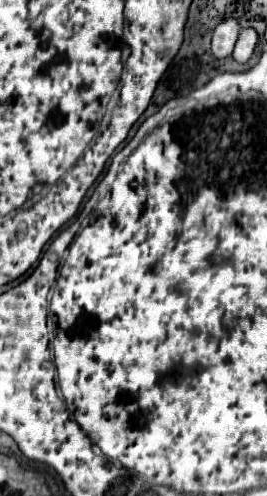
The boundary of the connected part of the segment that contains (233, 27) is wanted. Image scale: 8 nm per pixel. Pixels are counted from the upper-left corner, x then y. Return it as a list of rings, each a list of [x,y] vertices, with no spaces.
[[[235,18],[223,20],[215,30],[213,30],[213,40],[211,40],[211,50],[217,58],[227,58],[231,56],[231,50],[237,42],[239,36],[239,24]]]

